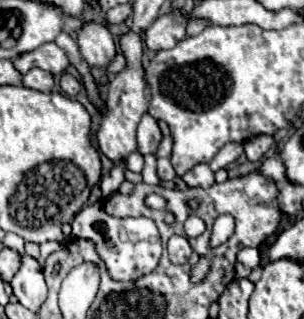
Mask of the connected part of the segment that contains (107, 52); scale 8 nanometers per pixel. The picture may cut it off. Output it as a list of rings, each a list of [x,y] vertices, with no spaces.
[[[85,21],[81,25],[81,29],[77,31],[77,45],[83,59],[91,67],[105,69],[107,63],[115,57],[113,35],[103,23],[97,21]]]

